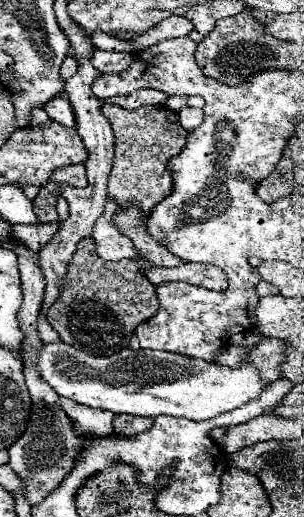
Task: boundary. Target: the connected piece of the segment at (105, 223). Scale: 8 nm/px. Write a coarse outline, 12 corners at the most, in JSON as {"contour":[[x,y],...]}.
{"contour":[[107,198],[92,240],[104,260],[138,258],[132,242],[112,226],[118,207]]}

